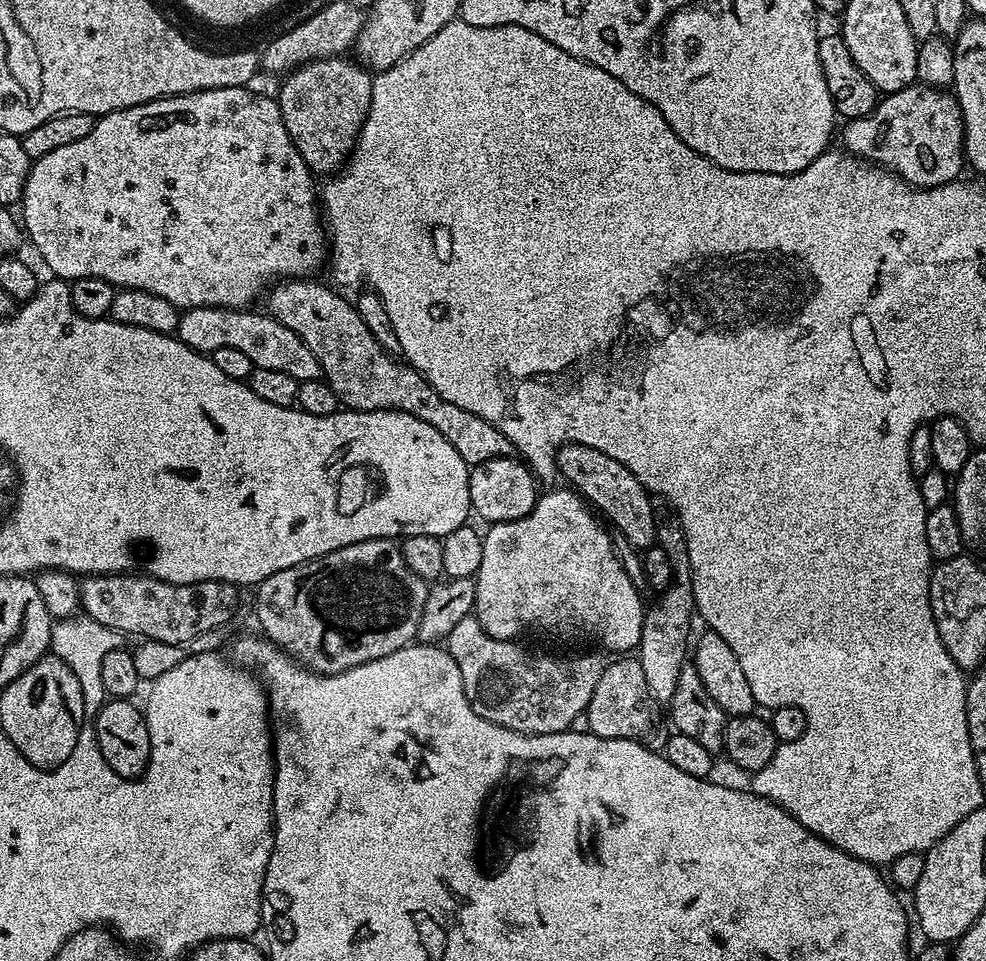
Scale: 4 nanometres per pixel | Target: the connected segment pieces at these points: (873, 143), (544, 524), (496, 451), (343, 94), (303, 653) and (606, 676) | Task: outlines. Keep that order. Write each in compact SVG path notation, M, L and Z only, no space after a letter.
M915 83L897 92L887 93L877 103L870 116L849 120L843 125L843 147L853 156L859 156L869 162L875 162L896 173L917 188L937 188L953 183L960 171L965 171L964 123L962 110L955 95L942 88L930 88L927 84Z
M568 486L563 487L545 496L543 493L530 514L510 522L491 525L487 529L489 532L483 533L482 566L478 566L474 577L476 621L489 636L500 640L516 640L523 632L540 631L561 636L564 640L593 640L609 648L614 652L612 654L631 653L639 649L642 638L646 604L640 601L641 589L630 582L629 575L623 570L615 554L613 537L598 519L597 513L586 506L579 492Z
M316 278L281 279L267 289L268 308L266 307L266 312L278 322L282 322L282 326L286 326L286 330L294 330L294 334L298 334L298 338L302 338L302 342L306 342L310 354L314 354L314 358L318 358L318 366L323 380L331 386L334 394L338 394L341 405L345 409L353 412L394 410L414 414L414 418L422 418L422 422L434 426L434 430L438 430L438 434L442 434L442 438L446 438L446 442L450 442L450 446L454 446L454 450L458 451L462 460L469 467L480 465L482 462L489 461L490 458L511 456L515 453L515 448L510 440L497 427L490 426L490 422L486 422L484 418L480 418L460 406L454 406L454 402L446 402L446 398L442 398L442 394L438 394L438 390L434 390L434 386L430 386L430 382L421 372L416 371L411 364L401 362L379 345L375 341L374 335L370 334L370 330L367 329L355 303L351 299L343 300L335 292L337 289L332 288L319 284Z
M337 54L325 60L312 60L281 79L284 81L280 84L278 103L286 134L290 134L298 154L302 154L314 174L335 174L343 169L368 117L373 73L355 59L344 59L348 58Z
M396 540L354 542L350 546L342 546L342 550L334 550L330 554L319 556L310 562L302 562L298 566L290 566L286 570L278 570L278 574L270 574L270 578L263 580L255 589L256 620L260 623L261 630L259 629L259 631L267 639L271 640L276 647L283 648L292 659L300 661L305 668L310 668L313 672L320 672L324 676L329 676L330 674L338 674L347 668L362 666L374 658L382 658L386 654L394 654L394 650L402 650L406 645L413 643L417 639L419 619L422 618L429 587L429 581L423 580L418 574L414 574L414 570L410 570L410 566L406 566L403 547Z
M620 656L613 660L616 661L603 667L595 684L584 715L587 729L596 737L638 741L652 751L663 751L668 730L666 724L666 730L664 728L660 706L646 685L640 660L634 656Z

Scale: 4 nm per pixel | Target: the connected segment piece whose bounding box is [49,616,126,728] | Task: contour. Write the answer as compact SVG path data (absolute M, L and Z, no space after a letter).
M85 616L68 617L66 620L55 621L52 625L49 649L77 675L78 684L82 688L83 726L86 728L96 728L97 714L108 696L102 683L102 660L111 650L125 647L125 644L125 633L102 626L101 623Z

